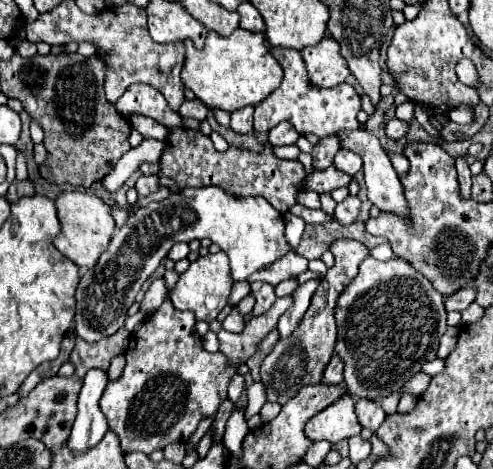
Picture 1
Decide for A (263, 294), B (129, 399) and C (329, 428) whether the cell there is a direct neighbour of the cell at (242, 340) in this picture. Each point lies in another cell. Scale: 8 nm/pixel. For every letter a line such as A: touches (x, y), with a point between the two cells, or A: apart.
A: touches (267, 309)
B: touches (226, 359)
C: apart

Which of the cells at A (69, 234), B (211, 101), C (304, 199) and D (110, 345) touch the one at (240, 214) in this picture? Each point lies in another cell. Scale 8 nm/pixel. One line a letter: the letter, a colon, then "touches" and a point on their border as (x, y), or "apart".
A: touches (104, 250)
B: apart
C: apart
D: touches (98, 340)

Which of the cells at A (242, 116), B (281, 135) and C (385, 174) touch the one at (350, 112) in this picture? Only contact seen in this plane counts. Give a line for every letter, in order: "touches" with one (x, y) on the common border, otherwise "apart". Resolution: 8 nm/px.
A: touches (252, 119)
B: touches (289, 124)
C: touches (348, 129)

